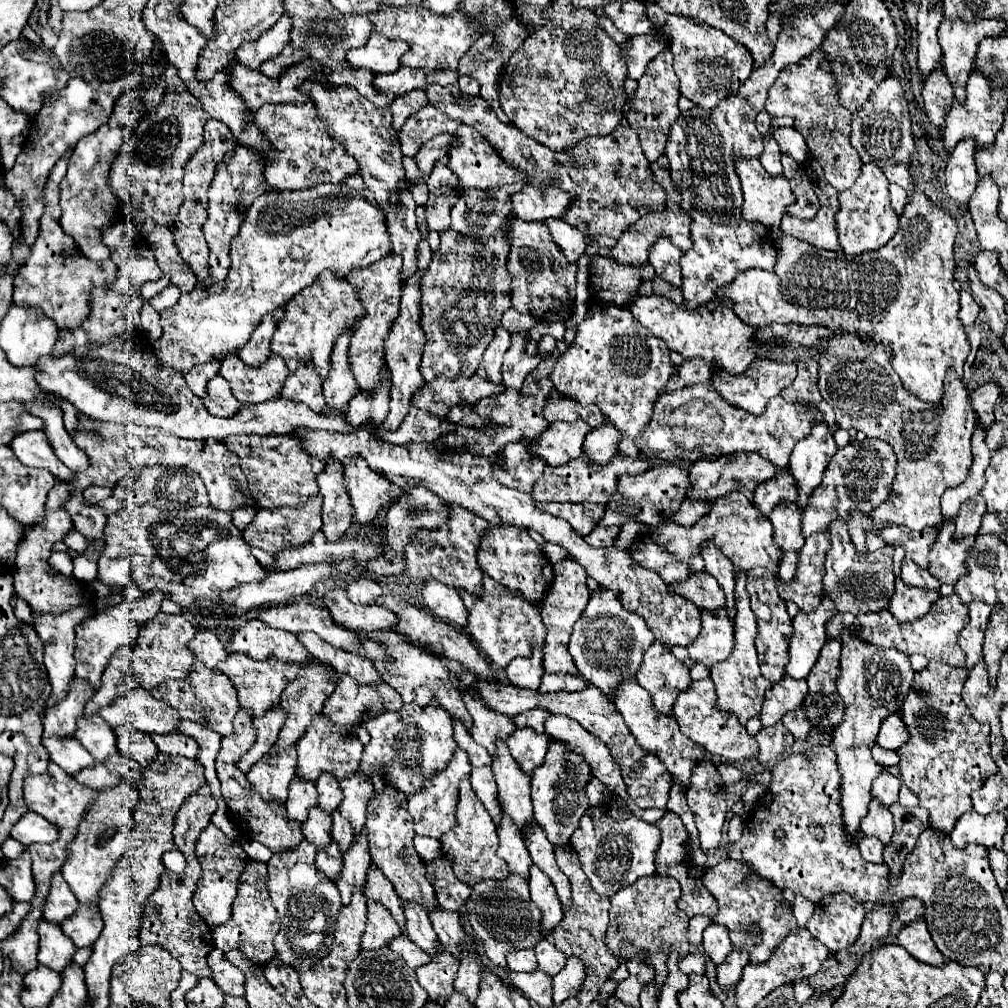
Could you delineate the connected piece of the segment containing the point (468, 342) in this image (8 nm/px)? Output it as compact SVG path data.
M506 225L494 233L494 237L486 237L486 241L474 241L468 235L462 235L454 229L440 231L440 247L432 253L432 261L426 267L426 273L420 277L420 325L426 333L426 345L422 347L422 377L430 383L436 375L444 375L454 379L456 375L474 375L476 367L482 361L482 353L486 345L494 337L494 329L498 327L506 309L510 309L510 273L506 269L506 257L510 253L510 241L506 241Z

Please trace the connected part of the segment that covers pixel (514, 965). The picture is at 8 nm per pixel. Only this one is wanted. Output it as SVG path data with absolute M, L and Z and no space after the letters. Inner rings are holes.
M522 949L522 951L512 951L506 955L508 959L508 969L514 971L514 973L520 973L520 971L534 971L538 969L538 963L534 961L534 949Z

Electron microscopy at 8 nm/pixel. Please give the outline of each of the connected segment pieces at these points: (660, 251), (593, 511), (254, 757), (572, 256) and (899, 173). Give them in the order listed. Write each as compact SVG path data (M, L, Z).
M662 237L652 249L650 249L650 265L654 267L656 275L668 281L674 287L682 285L682 273L680 273L680 257L684 251L680 251L676 245L672 245L670 239Z
M535 502L536 507L546 511L556 517L561 517L572 525L576 533L586 537L602 519L602 513L606 511L606 505L596 505L596 503L540 503Z
M276 705L270 709L270 713L264 713L262 717L254 717L254 727L258 731L254 747L238 761L238 767L246 773L258 759L262 759L268 751L270 745L274 745L278 737L278 729L282 729L282 721L286 721L286 713L282 713L282 707Z
M548 219L544 223L570 263L576 263L584 255L584 251L594 243L594 237L586 237L584 233L568 225L564 219Z
M894 165L894 167L886 167L884 169L884 175L888 177L888 181L890 183L896 183L896 185L900 185L900 187L904 187L904 189L910 189L912 187L912 181L910 181L910 171L908 171L908 167L906 165Z

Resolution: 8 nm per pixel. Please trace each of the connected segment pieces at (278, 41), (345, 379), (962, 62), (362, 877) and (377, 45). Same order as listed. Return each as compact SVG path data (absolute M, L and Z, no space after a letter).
M282 15L280 21L262 37L258 37L256 41L248 41L246 45L240 45L236 53L236 61L250 69L258 69L262 61L272 59L282 51L286 43L290 43L290 29L292 29L290 15Z
M346 331L338 341L334 343L332 355L330 355L330 373L324 381L324 399L330 409L344 409L346 401L354 397L354 393L360 391L354 375L350 373L348 363L348 343L352 333Z
M944 19L938 31L940 45L942 45L942 63L946 69L946 75L954 87L954 97L964 99L966 97L966 81L970 77L970 71L974 67L974 57L978 51L978 45L986 37L1000 37L1006 31L1006 21L1004 19L988 19L988 21L958 21L958 19Z
M366 827L360 835L356 835L354 845L346 853L342 853L342 871L338 875L336 887L342 893L342 903L348 905L352 899L352 891L364 891L366 881L366 869L370 867L370 853L366 843Z
M372 33L370 41L360 49L350 49L346 59L354 67L364 67L374 73L394 73L400 67L400 57L410 49L406 41L388 39L380 33Z

